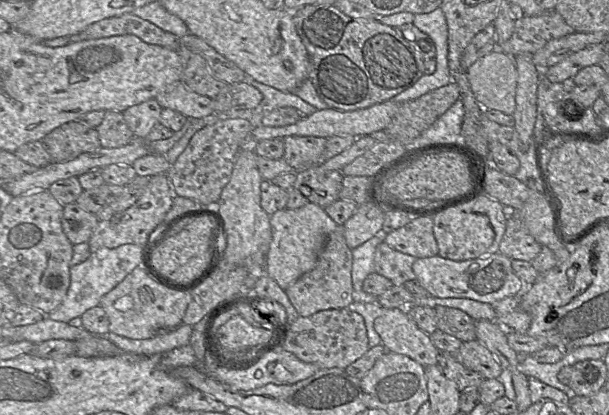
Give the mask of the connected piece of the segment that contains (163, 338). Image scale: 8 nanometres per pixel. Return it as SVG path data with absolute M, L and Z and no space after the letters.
M181 324L176 329L159 332L156 336L149 339L131 339L110 331L101 336L125 352L151 356L188 345L192 330L192 326Z

